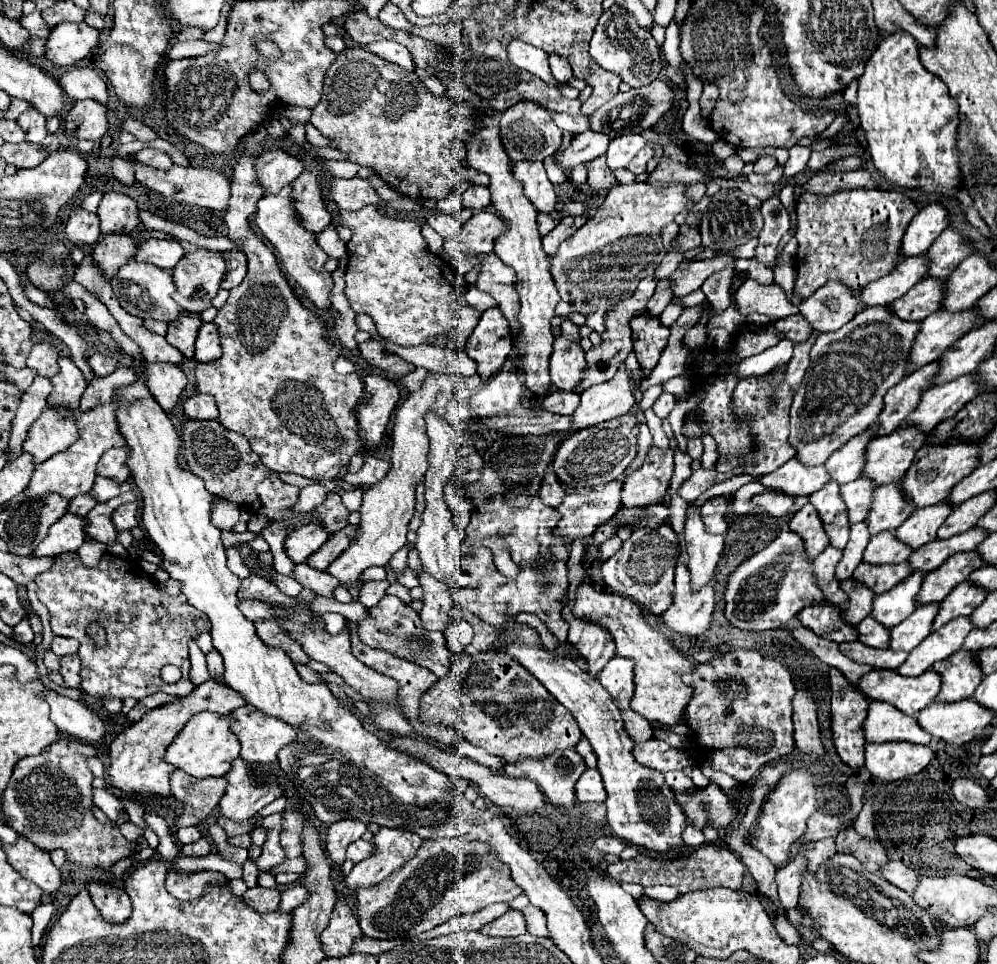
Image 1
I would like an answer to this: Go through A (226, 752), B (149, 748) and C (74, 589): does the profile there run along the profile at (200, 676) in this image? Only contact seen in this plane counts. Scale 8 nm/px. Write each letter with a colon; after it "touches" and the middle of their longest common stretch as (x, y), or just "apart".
A: apart
B: touches (203, 682)
C: touches (189, 662)

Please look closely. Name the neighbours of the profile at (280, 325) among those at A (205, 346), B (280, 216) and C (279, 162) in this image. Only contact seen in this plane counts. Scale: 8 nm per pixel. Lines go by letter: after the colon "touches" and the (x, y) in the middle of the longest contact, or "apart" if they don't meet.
A: touches (219, 345)
B: touches (272, 250)
C: touches (256, 175)

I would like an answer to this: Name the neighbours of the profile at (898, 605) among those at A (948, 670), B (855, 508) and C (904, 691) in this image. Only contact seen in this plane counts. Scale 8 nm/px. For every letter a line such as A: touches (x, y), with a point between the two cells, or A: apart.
A: apart
B: apart
C: apart

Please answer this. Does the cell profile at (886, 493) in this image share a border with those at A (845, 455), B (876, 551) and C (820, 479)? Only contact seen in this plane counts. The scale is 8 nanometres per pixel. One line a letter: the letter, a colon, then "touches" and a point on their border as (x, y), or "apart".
A: apart
B: touches (882, 531)
C: apart

